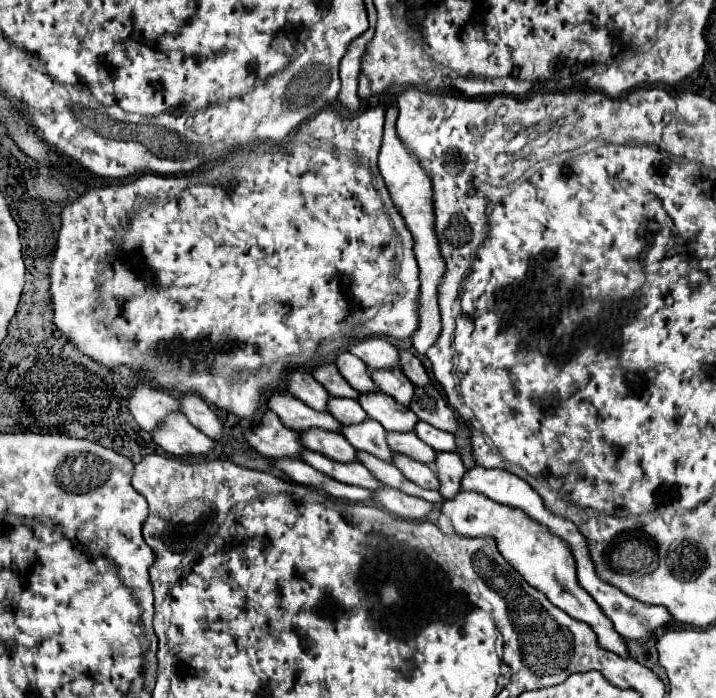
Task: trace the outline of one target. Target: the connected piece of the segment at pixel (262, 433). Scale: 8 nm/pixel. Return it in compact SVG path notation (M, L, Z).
M267 410L257 428L245 432L247 442L267 458L293 458L299 460L303 454L303 444L299 432L287 428L275 412Z

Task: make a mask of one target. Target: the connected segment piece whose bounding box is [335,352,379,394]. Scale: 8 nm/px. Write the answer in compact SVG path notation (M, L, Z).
M341 352L337 356L337 368L339 372L345 376L345 380L359 392L363 394L371 394L371 392L379 392L377 384L373 382L367 366L363 360L359 360L357 356L353 356L351 352Z

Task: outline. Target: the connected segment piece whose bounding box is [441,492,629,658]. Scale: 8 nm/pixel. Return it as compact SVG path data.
M461 492L461 496L455 496L453 500L445 500L445 504L441 506L441 512L453 522L453 528L459 536L495 540L503 558L533 588L543 592L553 606L567 612L571 618L589 624L593 628L593 632L597 634L601 648L611 650L623 658L629 658L629 650L627 650L625 640L613 630L611 620L601 612L597 602L579 586L577 574L575 574L577 572L575 558L571 556L565 540L547 532L547 528L543 528L541 524L531 520L523 510L497 504L479 492Z

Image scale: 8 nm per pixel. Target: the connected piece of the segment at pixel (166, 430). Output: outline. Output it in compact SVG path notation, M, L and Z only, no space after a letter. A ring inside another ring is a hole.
M171 414L153 432L153 440L169 454L183 458L183 456L203 456L215 450L215 440L199 432L183 414Z

